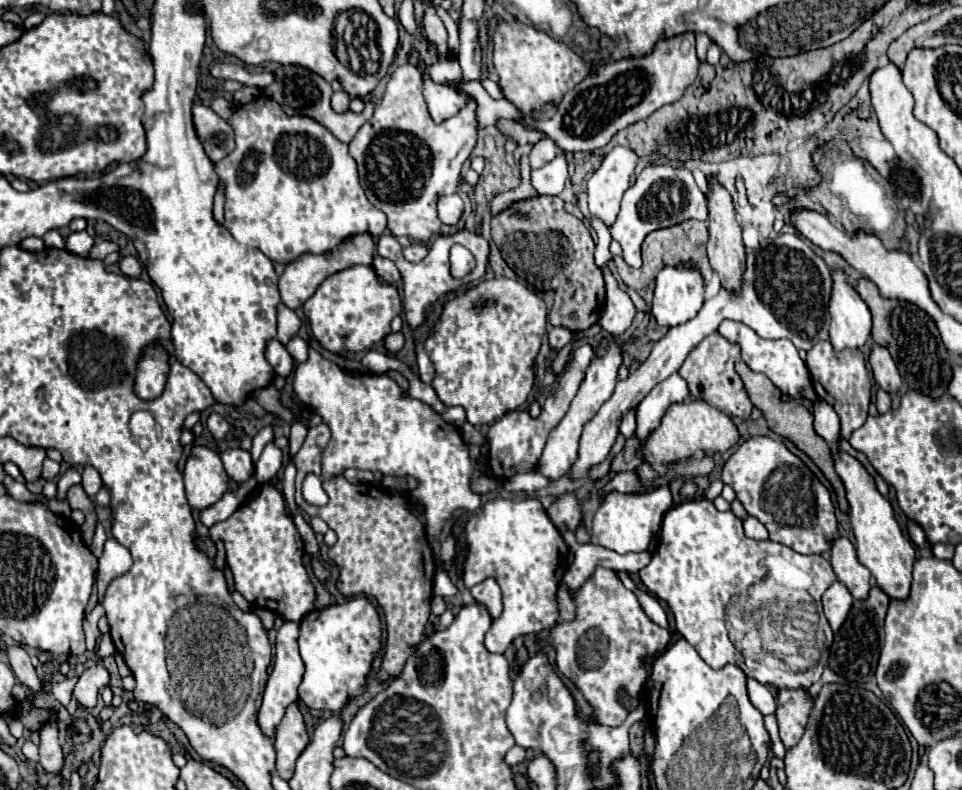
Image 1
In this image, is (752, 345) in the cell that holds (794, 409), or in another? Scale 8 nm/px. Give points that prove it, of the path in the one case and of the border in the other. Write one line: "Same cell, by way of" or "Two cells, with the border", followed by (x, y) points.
Two cells, with the border (741, 360), (751, 370), (767, 376), (784, 394), (784, 397), (800, 399)

